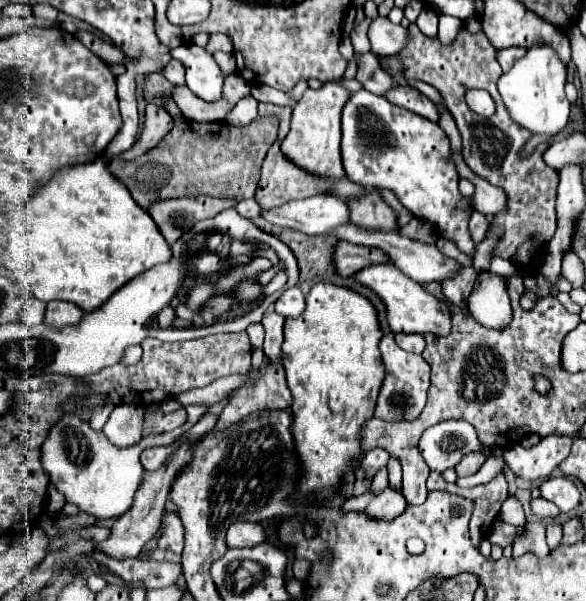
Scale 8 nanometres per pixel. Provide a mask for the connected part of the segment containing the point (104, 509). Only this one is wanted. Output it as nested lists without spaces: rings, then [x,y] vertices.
[[[189,404],[187,408],[187,422],[174,431],[163,434],[150,434],[131,446],[129,450],[121,450],[113,446],[103,432],[93,432],[89,424],[75,416],[63,416],[59,424],[55,424],[49,432],[47,442],[43,444],[41,464],[51,476],[51,484],[65,496],[69,504],[75,504],[81,512],[95,516],[97,522],[121,518],[133,504],[135,492],[141,486],[143,466],[140,462],[141,450],[151,446],[166,446],[173,443],[186,431],[191,429],[197,420],[209,410],[203,404]]]

